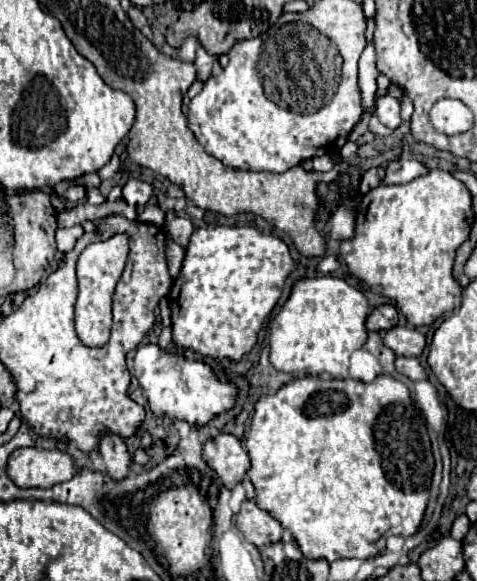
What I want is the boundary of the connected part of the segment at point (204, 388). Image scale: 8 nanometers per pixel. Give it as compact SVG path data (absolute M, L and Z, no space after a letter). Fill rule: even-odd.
M142 344L138 348L134 358L134 376L138 378L144 396L148 398L150 408L156 416L172 416L188 422L190 426L202 426L216 414L234 406L234 384L220 382L206 364L168 354L156 344Z

